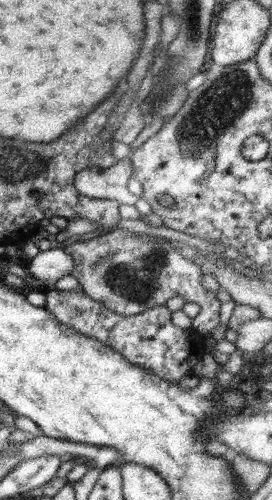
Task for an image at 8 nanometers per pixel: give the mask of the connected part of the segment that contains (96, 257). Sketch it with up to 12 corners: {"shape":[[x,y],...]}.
{"shape":[[114,227],[67,241],[70,275],[120,316],[183,296],[219,326],[203,268],[167,239]]}

